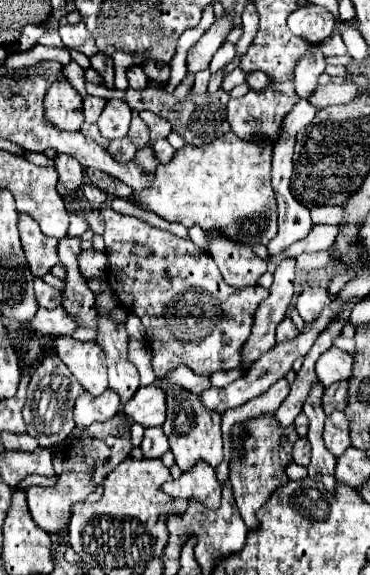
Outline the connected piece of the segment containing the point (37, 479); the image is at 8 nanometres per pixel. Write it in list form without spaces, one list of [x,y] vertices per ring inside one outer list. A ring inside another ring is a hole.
[[[27,476],[27,478],[19,484],[19,488],[27,490],[29,486],[51,486],[51,484],[53,484],[53,478],[43,478],[43,476]]]

